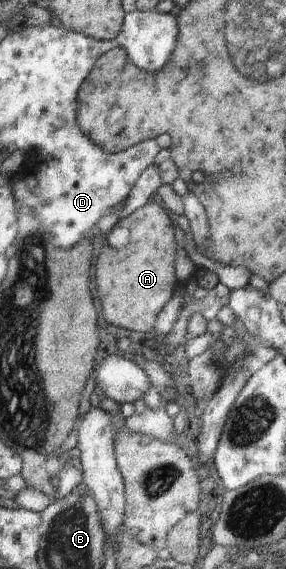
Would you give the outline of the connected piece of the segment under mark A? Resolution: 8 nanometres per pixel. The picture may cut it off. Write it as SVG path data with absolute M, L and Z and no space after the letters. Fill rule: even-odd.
M157 203L145 204L129 217L119 219L115 225L128 229L129 242L119 251L107 243L100 249L96 263L96 290L102 302L102 315L113 326L146 334L155 329L157 315L175 293L176 227L173 227L169 213Z

